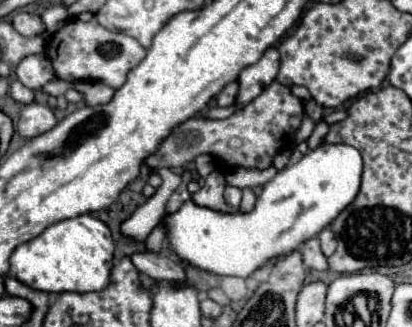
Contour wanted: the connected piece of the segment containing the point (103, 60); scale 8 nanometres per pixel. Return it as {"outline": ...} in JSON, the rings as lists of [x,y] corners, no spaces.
{"outline":[[[92,17],[90,21],[70,19],[64,27],[60,27],[50,37],[46,55],[50,57],[58,79],[70,83],[102,81],[112,89],[118,89],[122,87],[122,83],[126,83],[128,71],[134,69],[146,57],[146,49],[134,37],[120,31],[108,31],[96,21],[96,17]]]}

